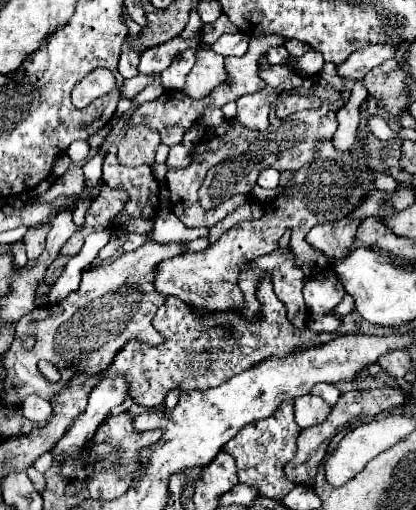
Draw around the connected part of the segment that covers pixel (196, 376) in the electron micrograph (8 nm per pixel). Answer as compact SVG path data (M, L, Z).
M269 278L259 284L257 296L263 304L263 312L257 322L247 322L241 312L195 314L189 304L167 296L165 304L153 318L153 326L165 336L165 342L159 346L147 346L139 340L131 340L115 356L105 376L127 376L131 384L129 396L143 408L157 408L165 402L171 388L179 386L183 392L215 388L269 356L289 356L297 350L315 346L317 332L311 328L297 330L291 326L285 316L285 306L273 294Z

